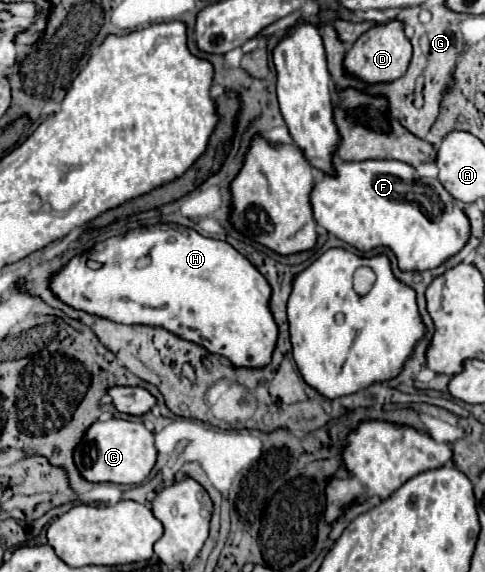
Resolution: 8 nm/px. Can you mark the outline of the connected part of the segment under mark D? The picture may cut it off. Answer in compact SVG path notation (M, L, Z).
M391 19L387 23L373 25L367 33L363 33L353 43L353 47L349 47L343 65L347 73L361 77L367 83L381 83L381 81L399 79L407 71L409 59L411 59L411 41L405 35L405 27L401 21Z

